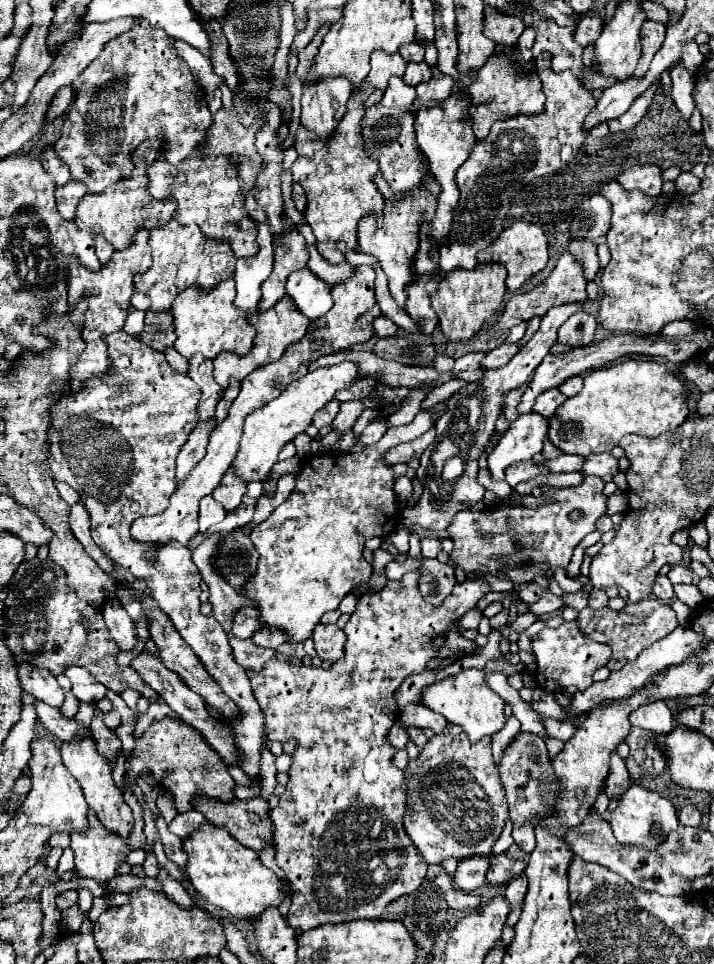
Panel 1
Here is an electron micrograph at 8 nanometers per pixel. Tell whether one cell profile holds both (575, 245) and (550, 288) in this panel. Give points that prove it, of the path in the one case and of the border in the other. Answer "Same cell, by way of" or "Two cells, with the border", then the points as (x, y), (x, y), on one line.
Two cells, with the border (568, 251), (574, 254), (574, 256), (576, 256), (578, 260), (582, 261), (582, 272), (589, 281)

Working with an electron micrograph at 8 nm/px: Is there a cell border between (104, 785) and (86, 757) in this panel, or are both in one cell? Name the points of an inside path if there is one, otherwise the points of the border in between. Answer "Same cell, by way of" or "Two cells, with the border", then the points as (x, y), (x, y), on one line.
Same cell, by way of (103, 783)

